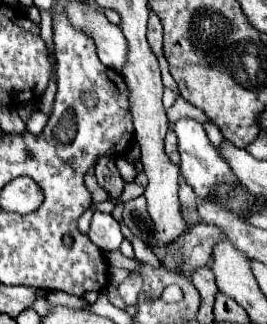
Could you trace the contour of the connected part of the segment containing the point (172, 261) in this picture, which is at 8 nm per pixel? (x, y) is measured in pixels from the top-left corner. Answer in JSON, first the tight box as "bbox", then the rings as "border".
{"bbox":[160,223,226,279],"border":[[[198,223],[186,229],[182,237],[172,241],[170,245],[164,247],[164,253],[160,255],[162,267],[166,271],[184,275],[192,279],[192,273],[204,265],[210,263],[212,247],[216,245],[216,239],[224,239],[226,235],[212,225]]]}

